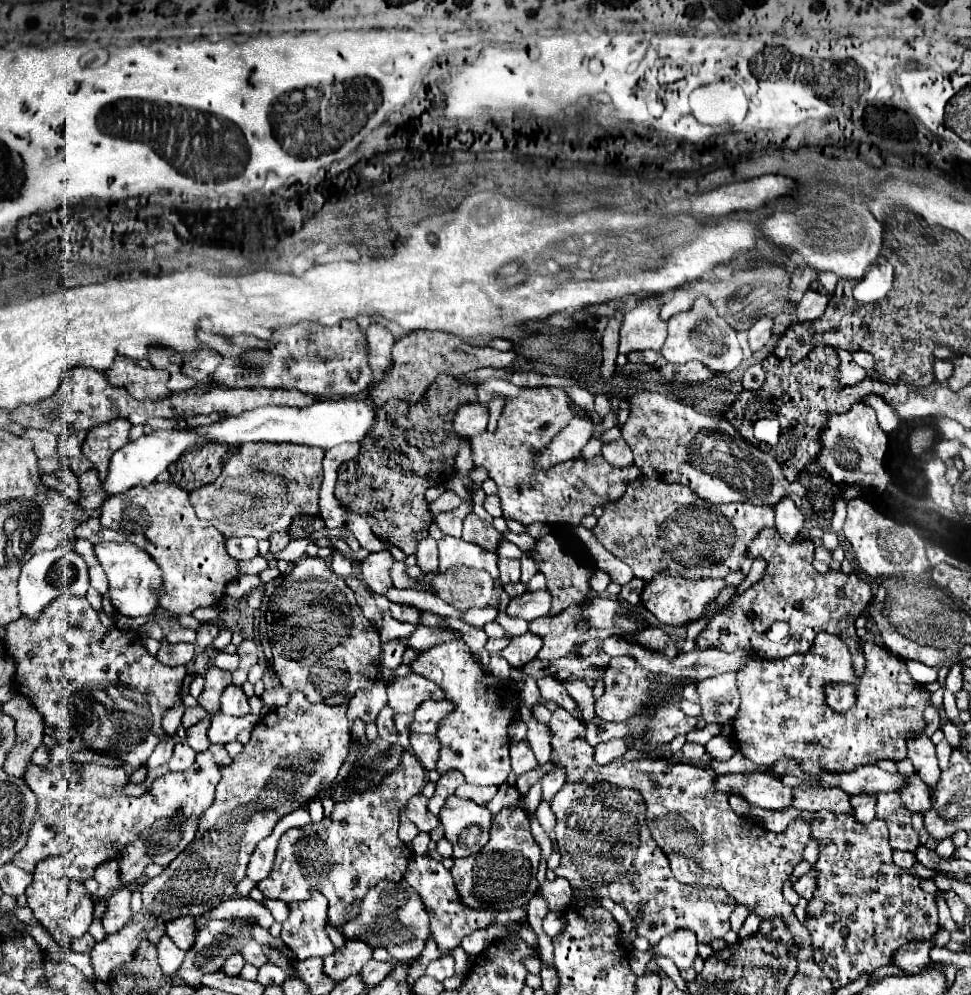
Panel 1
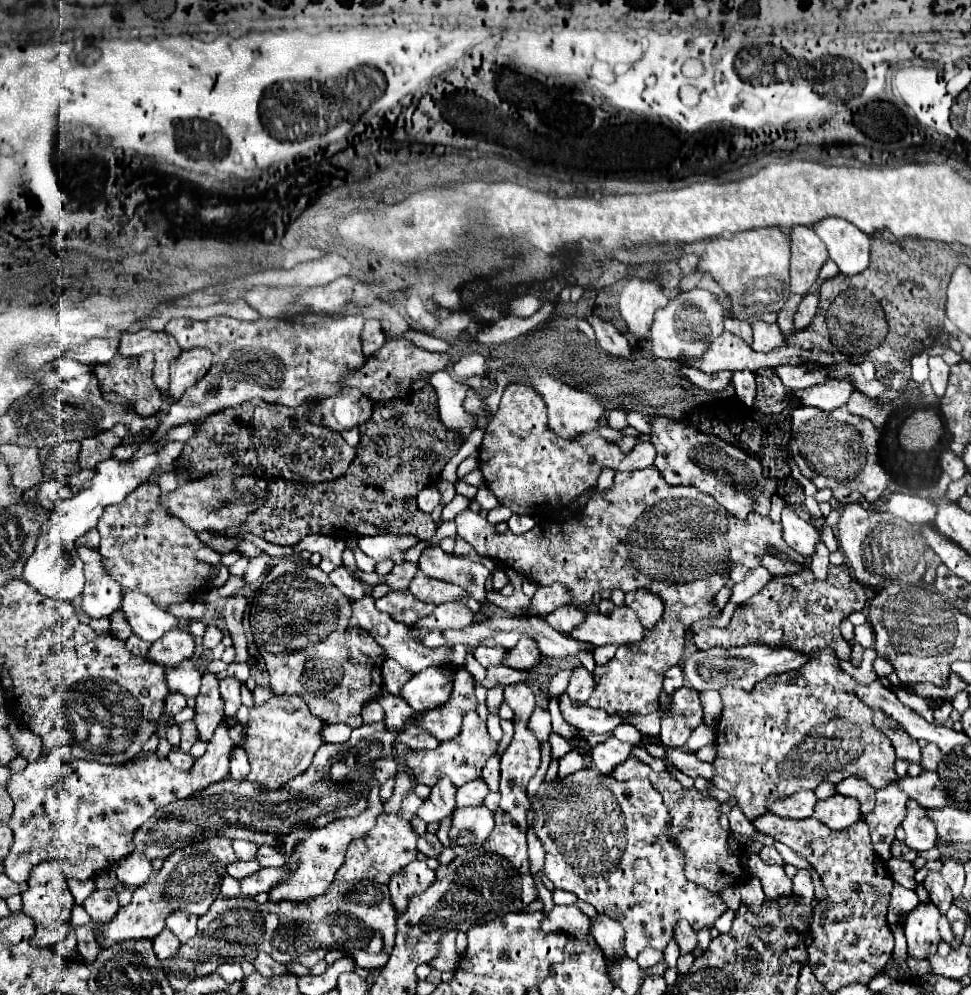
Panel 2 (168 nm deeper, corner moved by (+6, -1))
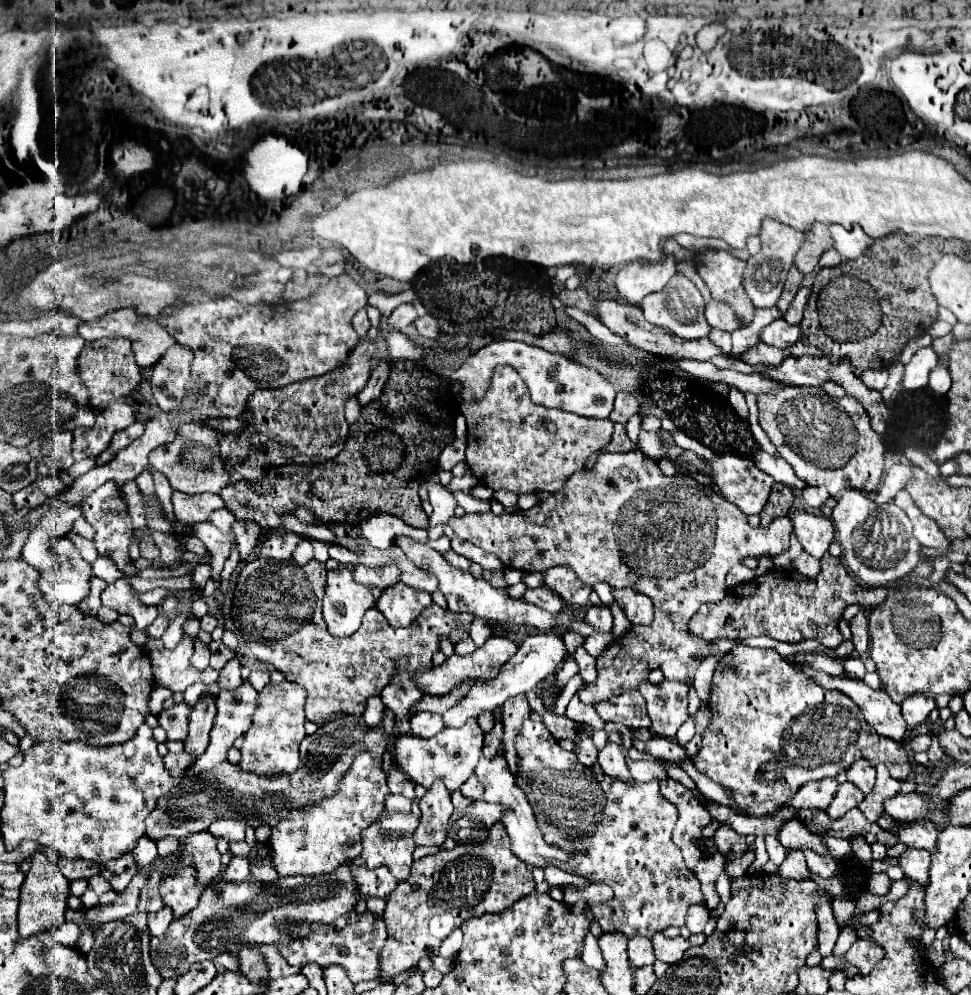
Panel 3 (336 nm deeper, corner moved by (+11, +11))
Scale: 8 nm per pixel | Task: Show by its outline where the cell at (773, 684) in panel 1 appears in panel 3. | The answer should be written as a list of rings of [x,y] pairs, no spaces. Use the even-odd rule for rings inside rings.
[[[732,646],[718,664],[708,706],[712,712],[712,724],[702,734],[702,748],[692,762],[698,772],[728,788],[732,792],[732,800],[746,816],[760,818],[780,810],[788,800],[792,800],[792,794],[796,794],[802,784],[824,778],[824,774],[828,774],[824,770],[826,764],[838,764],[838,768],[846,770],[856,760],[866,758],[872,764],[882,762],[892,766],[892,778],[900,782],[912,772],[912,762],[902,742],[882,738],[868,726],[868,722],[864,722],[860,708],[856,708],[848,696],[820,688],[772,648]]]

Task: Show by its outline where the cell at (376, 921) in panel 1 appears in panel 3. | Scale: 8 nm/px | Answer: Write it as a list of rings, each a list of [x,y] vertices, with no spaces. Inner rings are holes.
[[[346,864],[338,866],[330,874],[320,874],[320,876],[290,876],[290,878],[278,878],[274,882],[242,882],[242,884],[224,884],[222,886],[222,896],[216,896],[214,888],[206,888],[198,906],[184,914],[178,920],[172,920],[168,926],[168,932],[164,936],[152,936],[150,938],[150,956],[152,964],[160,972],[162,978],[178,978],[194,962],[202,960],[214,960],[218,954],[232,952],[232,948],[240,944],[288,944],[292,936],[296,938],[298,934],[310,932],[310,924],[320,922],[320,924],[334,924],[336,918],[344,916],[344,912],[352,912],[358,900],[358,890],[356,884],[346,870]]]

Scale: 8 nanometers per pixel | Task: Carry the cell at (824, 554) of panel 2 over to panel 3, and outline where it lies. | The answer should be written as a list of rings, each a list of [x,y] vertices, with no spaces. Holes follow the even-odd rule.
[[[802,552],[794,562],[792,562],[792,568],[796,572],[800,572],[802,576],[806,578],[814,578],[818,572],[820,572],[820,560],[808,556],[808,552]]]

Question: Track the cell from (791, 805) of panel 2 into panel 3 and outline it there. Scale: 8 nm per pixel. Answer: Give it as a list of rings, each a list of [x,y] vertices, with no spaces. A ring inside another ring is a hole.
[[[824,778],[818,782],[808,782],[790,800],[790,806],[826,810],[828,804],[832,802],[832,796],[836,796],[836,788],[838,788],[836,778]]]

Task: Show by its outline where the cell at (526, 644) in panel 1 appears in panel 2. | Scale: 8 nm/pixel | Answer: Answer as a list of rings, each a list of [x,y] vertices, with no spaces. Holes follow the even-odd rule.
[[[481,646],[475,650],[475,658],[483,668],[493,668],[493,666],[499,666],[501,660],[505,660],[505,652],[509,652],[509,650],[507,648],[485,648],[485,646]]]

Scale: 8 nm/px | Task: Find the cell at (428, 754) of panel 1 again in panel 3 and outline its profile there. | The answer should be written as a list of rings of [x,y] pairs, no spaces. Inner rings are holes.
[[[416,712],[410,726],[412,726],[412,734],[420,738],[430,738],[430,736],[436,736],[444,728],[444,722],[442,722],[442,714]]]

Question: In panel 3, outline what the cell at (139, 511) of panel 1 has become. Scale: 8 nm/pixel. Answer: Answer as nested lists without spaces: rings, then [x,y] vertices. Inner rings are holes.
[[[106,482],[104,486],[100,486],[98,490],[94,490],[82,504],[84,504],[84,518],[86,522],[94,528],[96,536],[94,536],[94,544],[100,556],[108,556],[114,560],[114,564],[118,566],[118,570],[126,576],[134,576],[136,568],[132,566],[130,558],[128,558],[128,546],[130,546],[130,516],[126,512],[126,504],[120,500],[118,496],[118,486],[112,482]]]

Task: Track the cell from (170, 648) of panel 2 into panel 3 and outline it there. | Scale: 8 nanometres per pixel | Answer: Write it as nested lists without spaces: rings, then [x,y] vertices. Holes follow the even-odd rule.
[[[160,614],[160,616],[152,622],[152,626],[148,628],[148,632],[150,632],[152,636],[156,636],[156,638],[162,638],[162,634],[166,632],[166,628],[168,628],[168,618]]]

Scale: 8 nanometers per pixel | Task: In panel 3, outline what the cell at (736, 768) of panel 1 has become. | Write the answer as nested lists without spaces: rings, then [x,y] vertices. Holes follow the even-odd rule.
[[[654,736],[654,738],[646,740],[646,742],[632,738],[632,746],[634,746],[638,752],[652,754],[654,758],[674,760],[674,762],[682,762],[682,760],[686,760],[686,750],[684,750],[684,748],[680,748],[676,742],[664,740],[664,738],[660,738],[660,736]]]

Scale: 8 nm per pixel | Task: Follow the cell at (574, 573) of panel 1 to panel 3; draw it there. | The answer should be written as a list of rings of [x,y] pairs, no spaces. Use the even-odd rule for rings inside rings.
[[[630,450],[620,454],[602,452],[590,470],[582,470],[568,478],[562,492],[550,494],[530,510],[518,510],[514,514],[464,514],[452,516],[448,522],[454,534],[462,540],[480,546],[482,550],[500,558],[508,568],[520,572],[546,572],[556,564],[574,568],[574,572],[586,582],[606,582],[612,588],[632,588],[652,598],[654,622],[650,626],[632,626],[624,636],[616,638],[598,656],[598,678],[594,684],[586,684],[580,690],[584,704],[596,704],[610,696],[620,696],[626,690],[634,690],[640,682],[648,680],[648,674],[660,668],[666,660],[680,660],[690,664],[698,656],[698,640],[688,632],[688,620],[706,602],[720,602],[726,588],[726,574],[734,564],[754,556],[778,556],[790,546],[790,518],[782,516],[772,520],[770,528],[750,528],[746,516],[738,506],[716,496],[706,486],[700,486],[686,474],[666,476],[656,462],[648,460],[642,452]]]

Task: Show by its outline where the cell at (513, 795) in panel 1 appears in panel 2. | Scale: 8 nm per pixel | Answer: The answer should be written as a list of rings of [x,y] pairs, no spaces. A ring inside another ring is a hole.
[[[491,756],[483,768],[483,780],[491,792],[499,790],[499,756]]]

